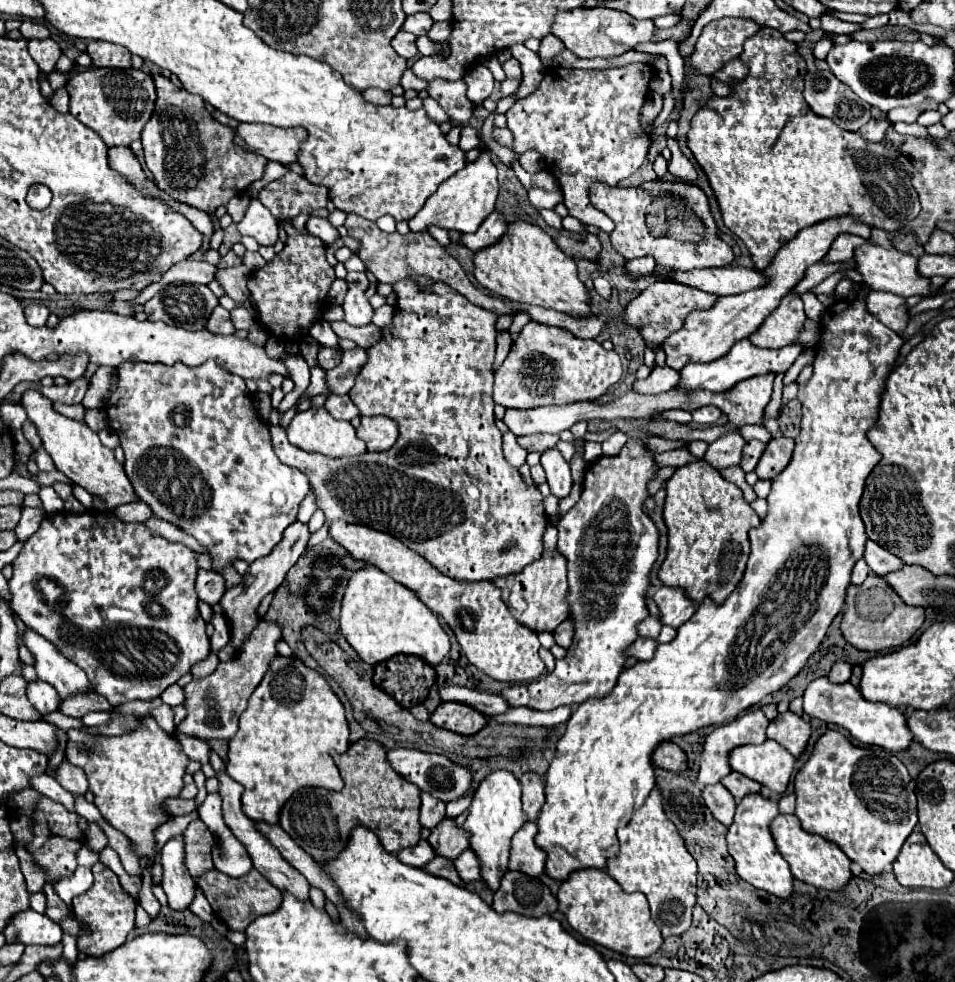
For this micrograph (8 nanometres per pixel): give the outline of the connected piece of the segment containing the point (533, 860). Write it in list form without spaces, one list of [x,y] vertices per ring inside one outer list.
[[[525,823],[523,829],[513,835],[511,839],[511,857],[509,857],[509,869],[511,871],[523,871],[531,877],[539,877],[545,869],[545,853],[535,845],[537,827],[535,823]]]

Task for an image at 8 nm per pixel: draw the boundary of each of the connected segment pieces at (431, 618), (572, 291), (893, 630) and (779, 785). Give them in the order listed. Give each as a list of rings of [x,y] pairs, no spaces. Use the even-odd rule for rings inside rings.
[[[365,567],[351,575],[341,607],[341,633],[365,663],[381,663],[393,655],[417,655],[437,667],[449,653],[451,643],[439,619],[419,597],[377,567]]]
[[[525,221],[511,223],[507,235],[499,243],[475,253],[473,275],[481,287],[499,297],[555,309],[575,319],[591,315],[591,297],[585,283],[577,275],[575,261],[567,257],[537,225]]]
[[[869,575],[863,585],[849,585],[845,599],[845,613],[841,621],[841,633],[859,651],[883,651],[895,649],[907,643],[923,625],[925,611],[921,607],[909,607],[895,595],[895,591],[879,575]]]
[[[765,741],[761,745],[743,745],[729,753],[733,771],[761,783],[779,795],[785,793],[791,781],[795,761],[797,759],[775,741]]]

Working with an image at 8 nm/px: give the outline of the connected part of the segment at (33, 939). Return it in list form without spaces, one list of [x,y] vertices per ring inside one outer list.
[[[33,909],[21,911],[11,917],[3,931],[7,943],[23,945],[55,945],[61,941],[61,927],[53,923],[47,915],[41,915]]]

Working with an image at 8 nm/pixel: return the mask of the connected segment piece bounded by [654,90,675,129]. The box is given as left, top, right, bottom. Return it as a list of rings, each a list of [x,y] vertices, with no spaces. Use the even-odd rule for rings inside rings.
[[[670,90],[669,93],[666,93],[663,98],[663,109],[661,113],[657,116],[657,119],[655,119],[654,123],[654,129],[658,128],[661,123],[665,122],[665,119],[667,119],[673,108],[675,107],[675,99],[673,97],[673,93]]]

